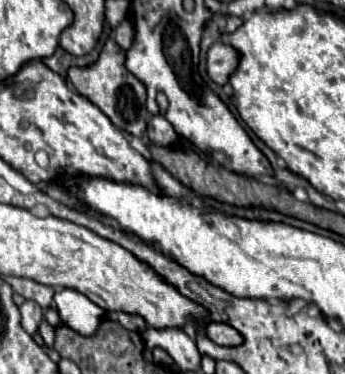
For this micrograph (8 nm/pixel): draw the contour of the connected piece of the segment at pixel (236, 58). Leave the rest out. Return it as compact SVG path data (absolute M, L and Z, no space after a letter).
M216 41L210 51L208 51L208 75L212 77L212 81L226 85L230 75L238 69L240 63L240 55L234 47Z

